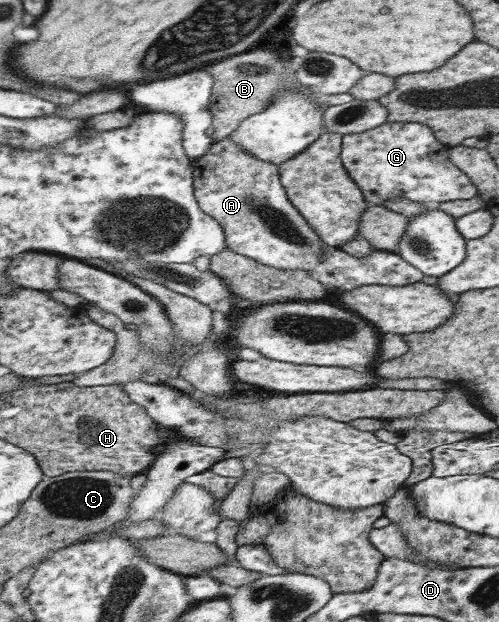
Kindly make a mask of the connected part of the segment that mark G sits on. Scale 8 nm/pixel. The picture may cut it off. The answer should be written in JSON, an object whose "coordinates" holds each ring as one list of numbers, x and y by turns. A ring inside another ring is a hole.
{"coordinates":[[386,122,362,132,341,135,341,163,345,171,361,189,362,196,374,205,390,199,408,199,412,202,432,205,449,200,466,200,477,196,472,181,449,160,449,146,438,142,432,129,421,122]]}

